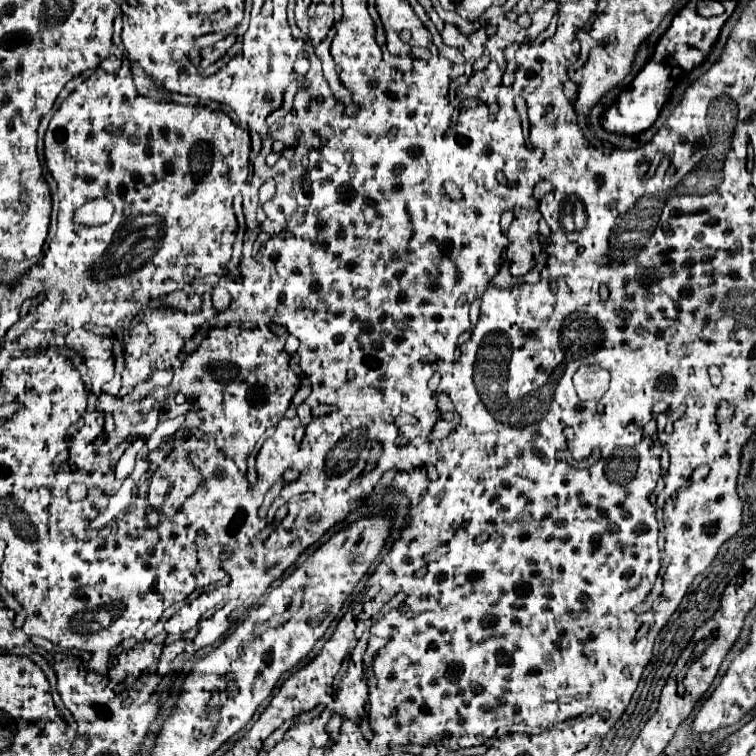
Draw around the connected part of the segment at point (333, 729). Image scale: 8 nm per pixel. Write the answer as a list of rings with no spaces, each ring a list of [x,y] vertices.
[[[334,714],[328,721],[325,727],[326,731],[328,731],[331,734],[331,739],[328,742],[328,746],[332,746],[333,743],[335,743],[342,722],[343,722],[343,717],[339,714]]]

